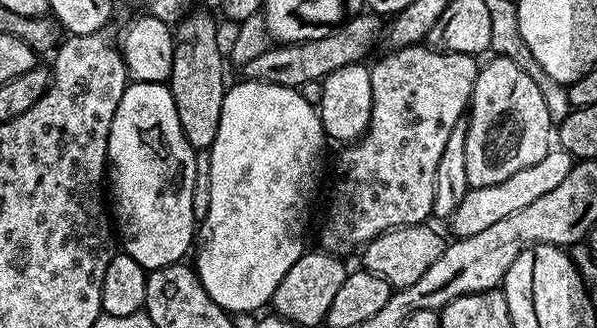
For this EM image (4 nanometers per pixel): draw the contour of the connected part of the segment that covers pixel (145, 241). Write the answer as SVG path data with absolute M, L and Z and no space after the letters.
M131 81L113 115L107 163L109 197L115 200L113 221L121 238L121 249L137 259L142 269L150 271L182 262L187 248L189 253L196 240L197 220L193 213L196 152L181 131L170 88L157 82Z

